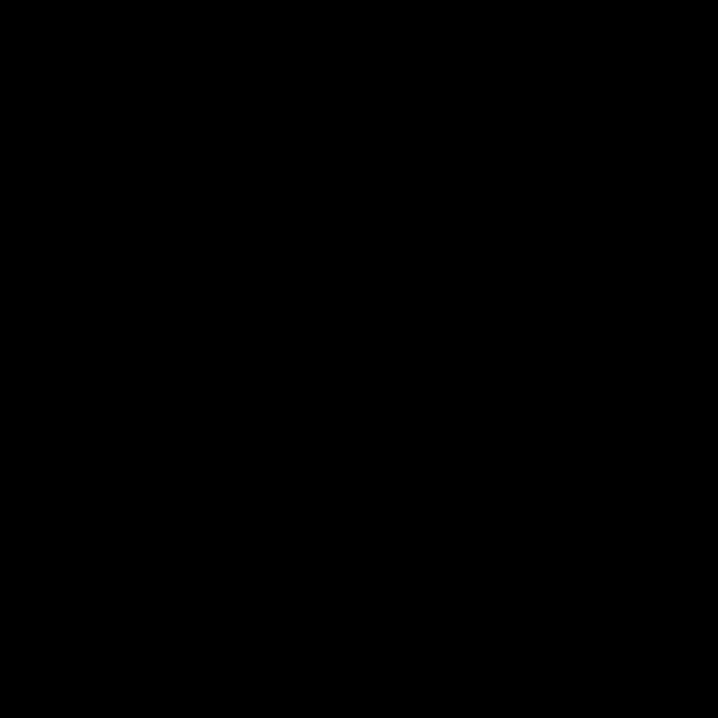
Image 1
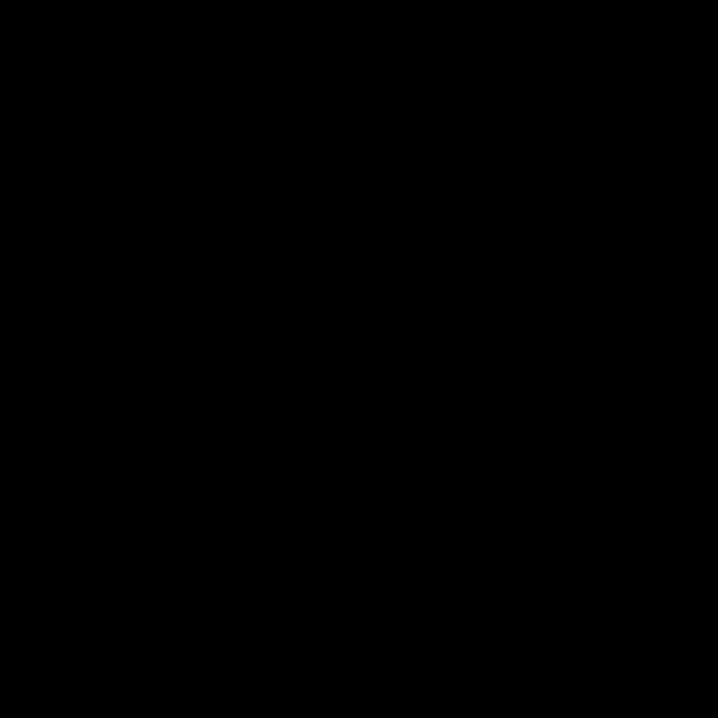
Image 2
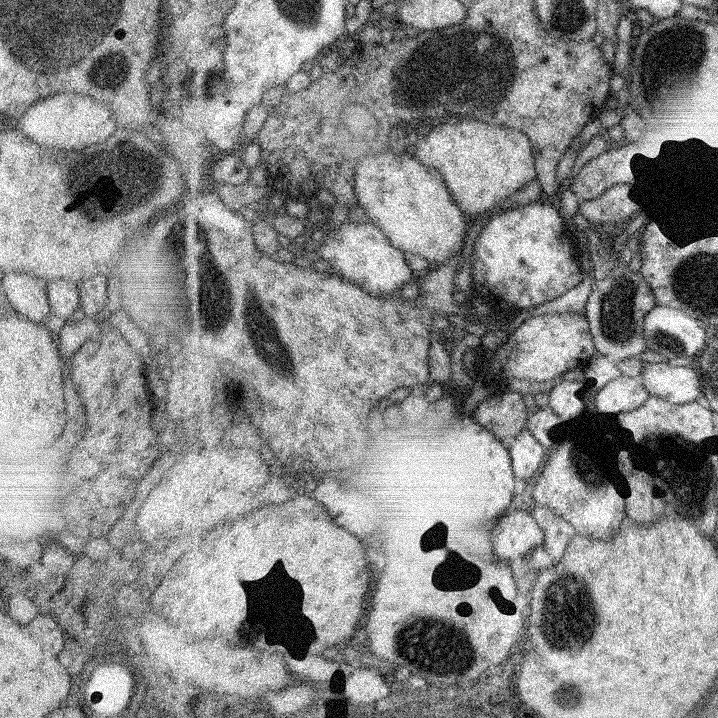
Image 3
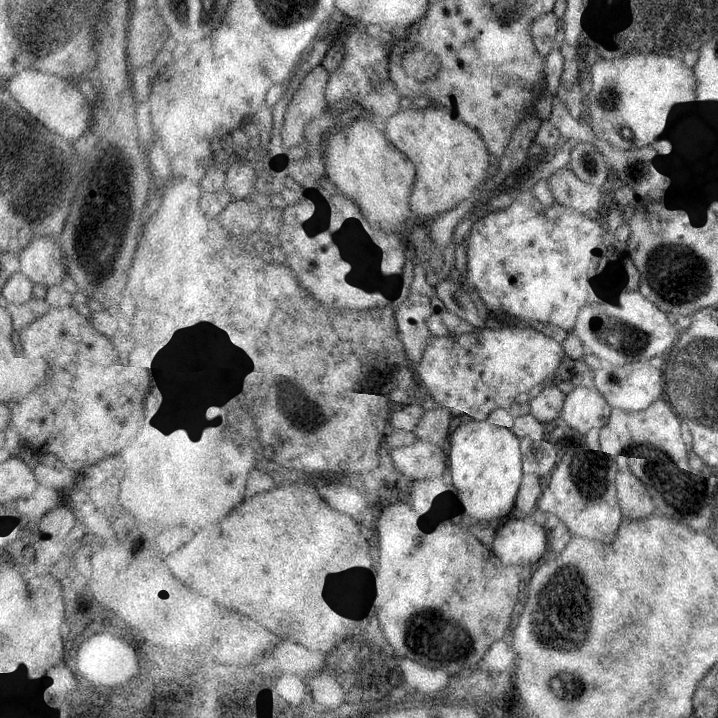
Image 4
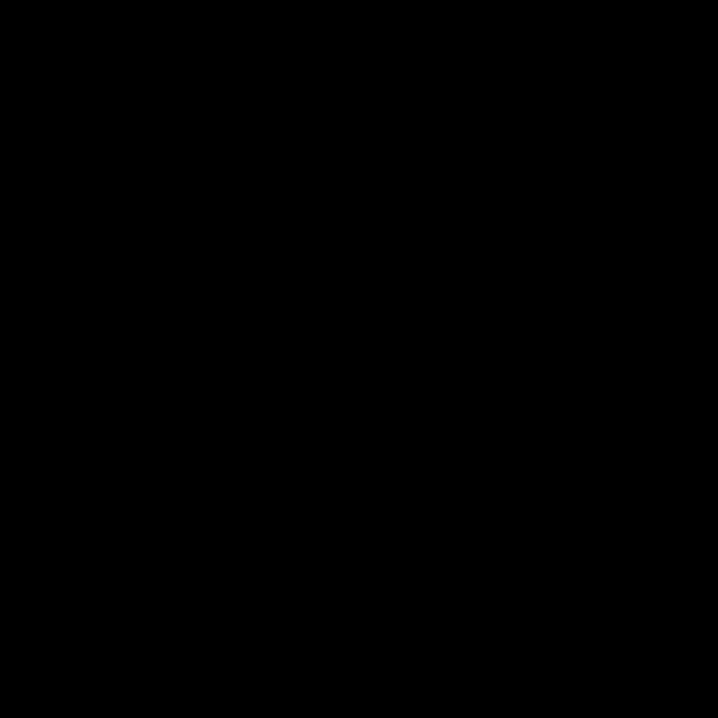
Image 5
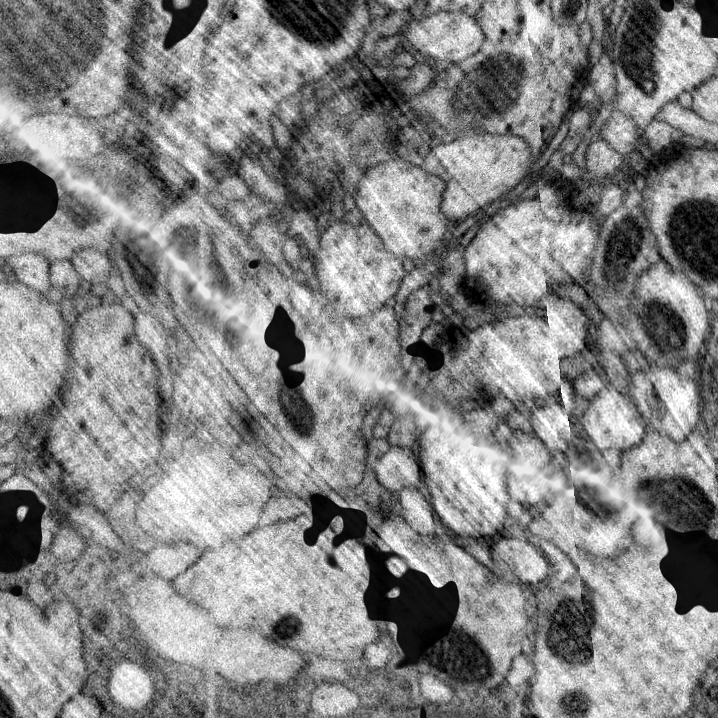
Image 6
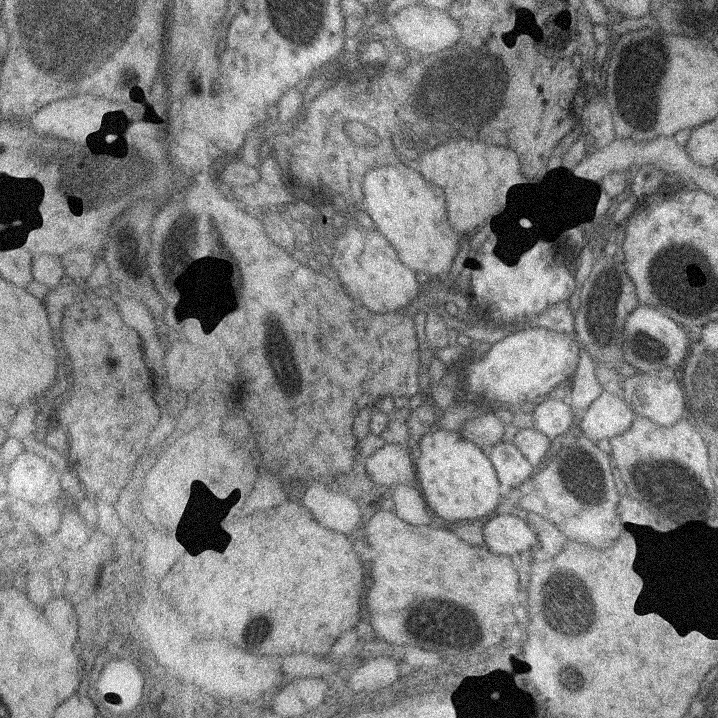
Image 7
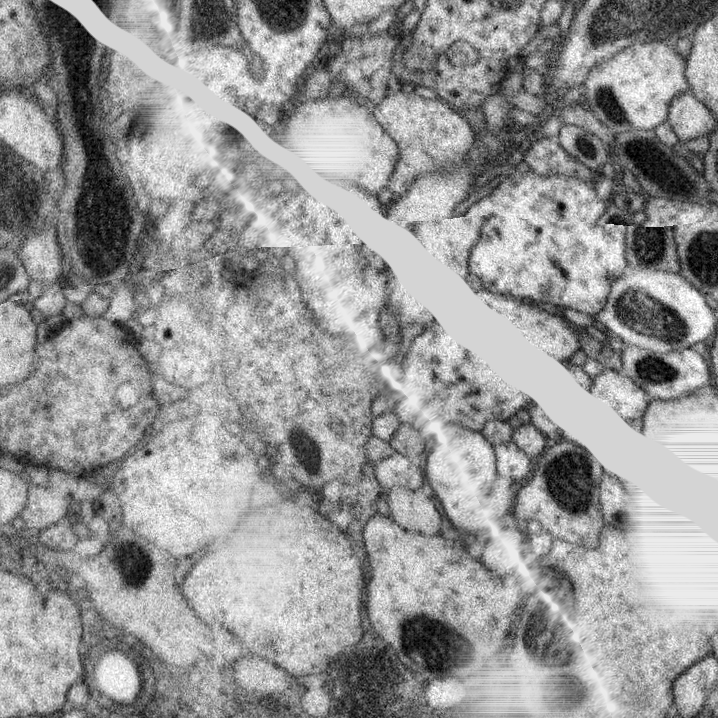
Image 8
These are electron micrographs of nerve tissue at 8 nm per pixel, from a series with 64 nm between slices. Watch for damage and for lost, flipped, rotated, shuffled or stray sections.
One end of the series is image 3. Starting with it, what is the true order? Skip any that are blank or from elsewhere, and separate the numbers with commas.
3, 7, 6, 4, 8

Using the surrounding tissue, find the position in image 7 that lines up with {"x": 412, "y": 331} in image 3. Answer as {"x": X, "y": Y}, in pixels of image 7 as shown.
{"x": 407, "y": 343}

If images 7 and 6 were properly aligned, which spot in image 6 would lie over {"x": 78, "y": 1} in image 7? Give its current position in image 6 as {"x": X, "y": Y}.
{"x": 43, "y": 27}

